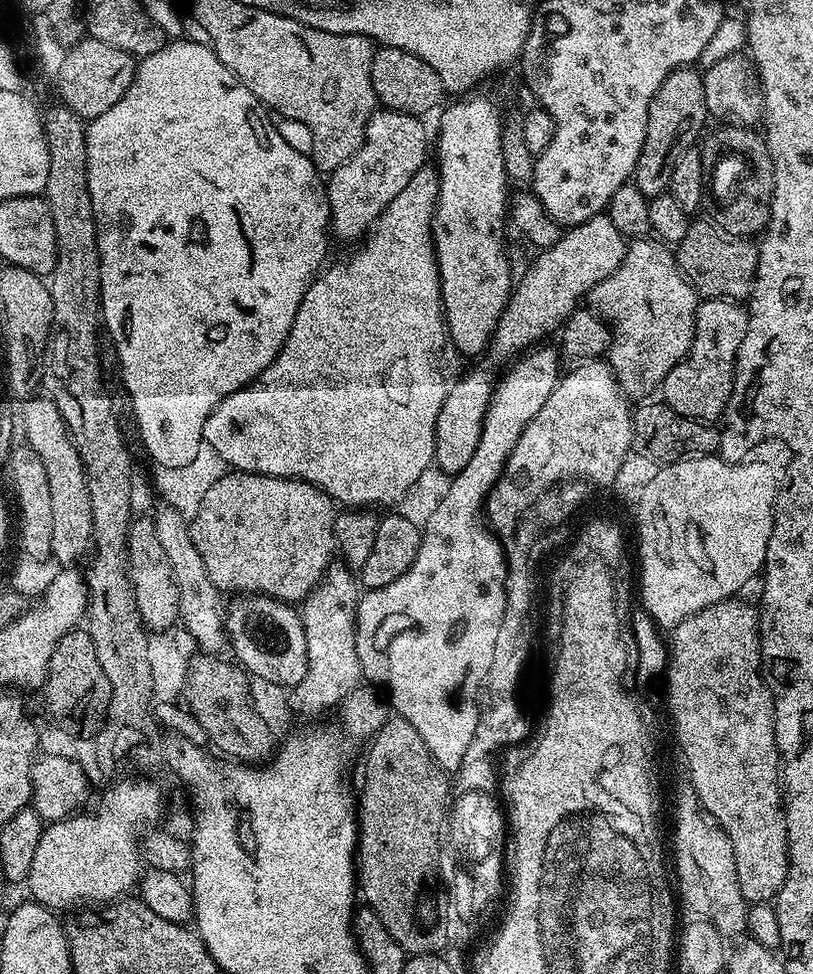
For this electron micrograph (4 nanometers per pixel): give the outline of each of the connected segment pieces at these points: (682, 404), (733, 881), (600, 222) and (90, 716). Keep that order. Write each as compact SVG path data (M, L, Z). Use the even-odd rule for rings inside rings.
M704 298L696 306L696 329L692 345L687 357L680 360L666 374L662 385L662 395L665 404L678 414L688 416L692 420L701 422L712 422L712 419L723 417L724 408L732 393L732 378L736 371L736 355L742 346L742 338L746 338L746 326L748 325L748 313L737 301L725 300L723 298Z
M688 782L676 792L676 821L672 824L670 852L676 855L674 880L678 885L678 896L693 912L691 915L712 923L725 938L743 937L750 904L744 899L742 886L738 886L734 846L730 846L728 835L719 824L701 808L698 794Z
M607 214L571 225L558 242L543 249L539 253L540 257L521 276L519 273L508 305L490 341L493 358L503 362L511 361L529 346L535 345L539 336L548 336L552 331L553 335L568 316L576 311L583 301L580 299L583 296L585 299L592 288L598 286L598 282L610 278L610 274L618 270L625 247L625 236Z
M72 629L59 640L51 655L42 695L55 726L66 735L91 739L100 731L112 691L87 629Z

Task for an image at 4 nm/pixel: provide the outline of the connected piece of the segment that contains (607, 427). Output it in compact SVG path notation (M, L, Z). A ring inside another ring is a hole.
M593 358L587 362L575 365L573 372L565 371L554 386L554 394L546 398L546 406L534 414L534 418L522 430L522 438L518 446L514 446L515 456L508 466L508 473L504 481L496 482L496 504L515 504L522 507L530 494L537 494L549 481L556 477L587 473L595 480L613 483L619 472L623 460L633 451L632 429L628 426L628 416L625 412L624 393L620 390L620 383L612 373L611 364L600 358Z

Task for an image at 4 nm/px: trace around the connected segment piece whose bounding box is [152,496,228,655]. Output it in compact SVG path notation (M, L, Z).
M160 496L154 506L152 519L155 522L158 539L161 540L162 550L165 551L167 558L170 561L171 569L174 570L175 584L178 586L179 594L179 610L180 620L183 627L194 635L199 649L207 655L219 655L221 649L227 647L227 629L226 629L226 604L223 593L210 582L208 573L206 573L206 564L202 560L201 554L198 553L198 548L194 546L190 514L187 509L173 504L168 496Z

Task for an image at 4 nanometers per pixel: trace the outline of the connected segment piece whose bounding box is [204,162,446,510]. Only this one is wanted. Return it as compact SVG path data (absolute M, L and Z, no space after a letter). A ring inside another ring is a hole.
M426 162L418 170L418 174L414 174L414 178L410 178L410 182L406 182L406 190L402 190L402 194L398 194L398 198L394 198L394 202L387 204L382 210L382 214L372 223L366 235L363 237L361 246L357 252L352 252L345 258L341 264L336 264L325 267L323 271L313 280L312 285L306 290L306 294L302 298L302 302L298 306L298 314L294 314L294 322L290 326L290 334L286 338L286 342L282 346L282 350L274 358L274 362L270 362L270 366L266 366L266 370L262 370L262 374L258 374L258 378L240 388L234 394L230 394L226 398L222 398L218 402L216 409L210 414L210 418L206 418L204 423L204 444L207 445L212 452L221 456L225 465L229 469L238 472L253 472L254 474L262 474L263 476L287 476L290 480L305 480L308 484L313 484L314 487L320 488L333 502L343 506L348 510L372 510L377 506L375 504L396 504L420 479L424 476L424 471L429 467L433 467L436 458L436 423L438 422L438 410L442 410L442 402L444 401L444 393L446 391L446 383L444 384L444 376L440 373L440 355L444 352L444 340L446 344L446 325L444 322L444 305L440 298L440 267L436 265L436 247L432 241L432 219L436 213L436 203L438 202L438 194L440 193L440 173L437 165L432 162Z

